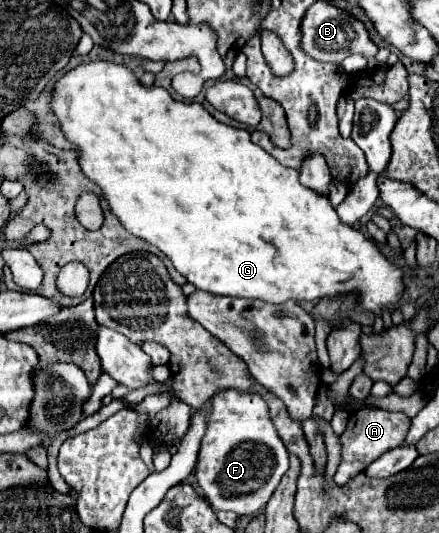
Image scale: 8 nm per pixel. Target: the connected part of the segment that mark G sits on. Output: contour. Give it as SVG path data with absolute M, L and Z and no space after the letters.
M96 59L96 61L76 65L74 69L66 71L56 81L56 85L54 85L52 93L50 93L50 109L56 115L56 119L60 123L60 129L64 131L64 137L68 141L72 141L72 145L76 147L74 151L78 155L80 169L84 169L84 175L102 189L102 197L108 201L108 207L110 207L112 215L116 215L116 219L122 223L122 227L126 231L130 231L132 235L156 245L164 255L168 255L168 259L172 261L176 271L180 275L184 275L196 289L216 293L216 295L228 295L228 297L264 299L268 303L284 303L288 299L314 301L314 299L320 299L320 297L332 297L332 295L338 295L338 293L358 291L364 309L370 309L374 315L380 315L382 307L386 307L388 311L398 307L398 299L400 299L400 293L404 289L404 285L402 285L402 269L392 265L378 251L376 243L366 239L360 231L356 231L356 229L352 229L348 225L342 225L336 211L330 207L330 201L326 197L314 193L312 189L304 187L298 181L298 171L296 169L280 165L270 153L266 153L262 147L254 145L250 141L250 133L246 129L224 125L224 123L216 121L206 111L206 107L202 103L198 103L198 101L194 101L194 103L176 101L176 99L172 99L172 95L168 95L168 91L164 91L164 87L146 87L146 85L142 85L136 79L134 71L128 69L126 65Z

